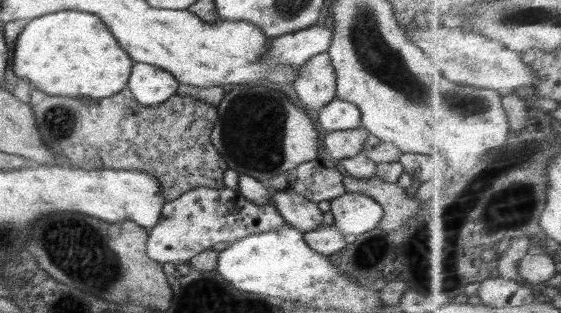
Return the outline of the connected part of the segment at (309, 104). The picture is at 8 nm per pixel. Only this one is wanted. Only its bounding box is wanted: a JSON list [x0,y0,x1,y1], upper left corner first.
[291,54,336,113]

